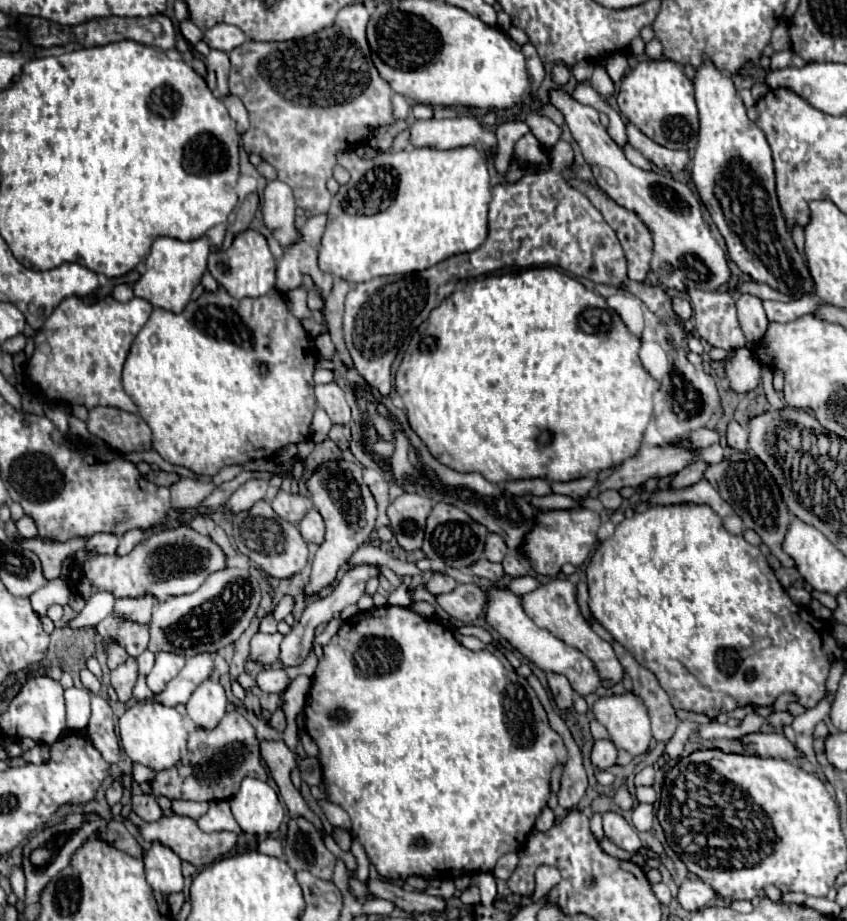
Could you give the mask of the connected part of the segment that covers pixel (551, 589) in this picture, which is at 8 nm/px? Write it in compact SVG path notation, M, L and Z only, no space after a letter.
M551 580L551 582L543 584L541 588L533 590L531 594L525 594L523 596L523 606L539 628L549 630L553 636L557 636L565 644L581 650L587 656L595 664L605 688L611 688L611 686L623 682L625 670L623 670L621 662L617 660L611 644L607 640L603 640L601 636L597 636L591 630L591 626L587 624L585 616L579 610L579 604L577 604L577 588L569 580Z

